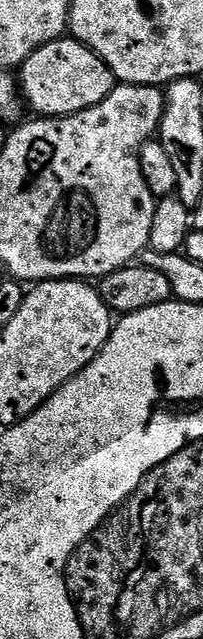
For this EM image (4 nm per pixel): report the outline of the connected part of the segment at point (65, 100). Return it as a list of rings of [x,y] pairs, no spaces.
[[[64,37],[37,49],[23,62],[17,75],[21,95],[39,117],[76,115],[109,97],[117,85],[103,58],[74,37]]]

